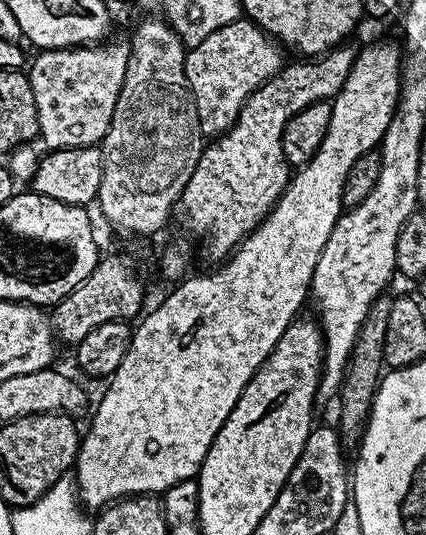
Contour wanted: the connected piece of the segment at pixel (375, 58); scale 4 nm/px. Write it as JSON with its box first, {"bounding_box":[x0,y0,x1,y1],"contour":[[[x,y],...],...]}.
{"bounding_box":[74,41,402,511],"contour":[[[376,41],[373,45],[366,46],[365,49],[361,48],[357,52],[354,67],[350,67],[350,75],[346,75],[346,83],[342,83],[342,91],[338,91],[338,95],[331,98],[330,127],[326,127],[326,139],[322,139],[322,147],[316,152],[312,162],[303,166],[297,172],[300,173],[297,177],[295,174],[289,180],[288,188],[278,198],[276,206],[264,216],[263,223],[232,250],[227,260],[217,264],[213,273],[204,273],[201,277],[185,276],[173,288],[177,289],[157,309],[150,310],[151,308],[149,308],[139,318],[140,326],[137,324],[133,328],[130,347],[126,351],[126,359],[122,359],[122,363],[118,363],[118,371],[114,371],[107,382],[108,390],[105,391],[104,398],[97,403],[96,414],[93,415],[88,429],[86,425],[86,432],[80,443],[80,450],[74,466],[74,480],[81,506],[87,507],[89,510],[93,509],[92,511],[99,511],[111,505],[113,501],[119,501],[125,497],[162,495],[170,487],[174,487],[174,483],[191,481],[199,474],[202,463],[206,459],[222,423],[226,423],[230,411],[234,411],[234,403],[238,403],[246,383],[250,383],[250,379],[256,374],[258,367],[272,354],[274,343],[278,343],[278,339],[282,339],[282,331],[286,331],[286,327],[291,321],[297,320],[299,313],[296,312],[303,307],[304,300],[306,302],[309,300],[314,267],[318,267],[322,247],[326,247],[326,239],[330,239],[330,231],[334,231],[334,223],[340,218],[342,212],[340,200],[342,199],[342,187],[346,183],[346,171],[350,171],[350,167],[354,167],[354,159],[358,159],[358,155],[366,155],[379,146],[380,140],[386,135],[386,127],[390,127],[390,119],[396,113],[396,104],[400,94],[401,64],[402,49],[397,42],[395,45],[392,41]]]}

